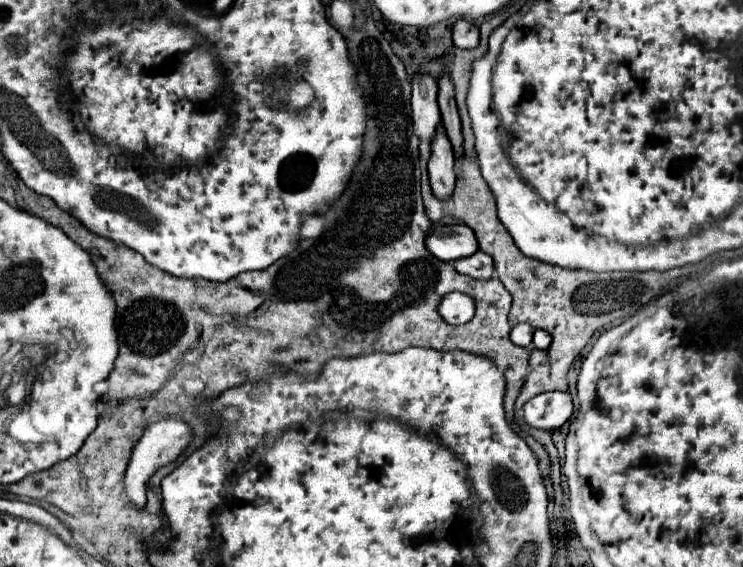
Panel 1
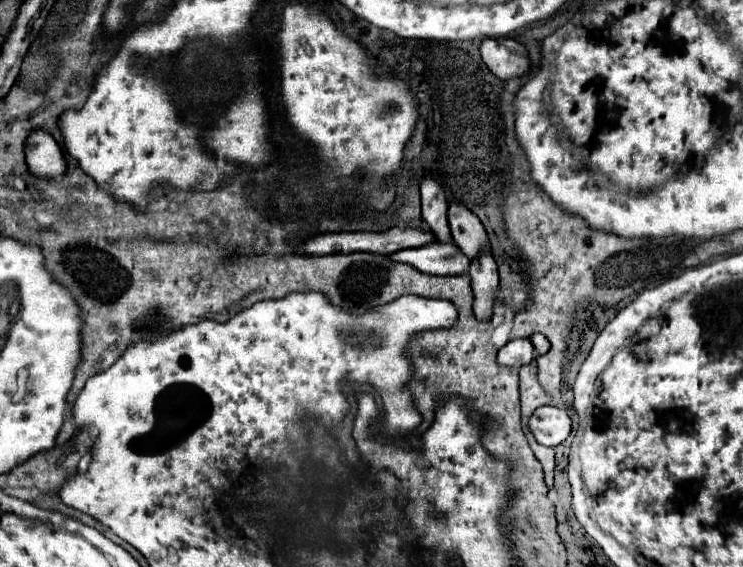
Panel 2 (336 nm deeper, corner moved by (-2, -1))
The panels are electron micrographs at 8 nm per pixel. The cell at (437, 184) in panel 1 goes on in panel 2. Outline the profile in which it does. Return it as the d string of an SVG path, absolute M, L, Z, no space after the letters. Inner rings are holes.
M457 201L449 205L449 225L451 225L455 245L471 261L477 259L481 253L491 251L489 239L487 239L487 233L481 221L477 221L477 217Z

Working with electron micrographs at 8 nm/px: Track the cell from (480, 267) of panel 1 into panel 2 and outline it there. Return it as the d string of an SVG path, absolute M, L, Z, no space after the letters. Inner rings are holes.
M437 241L415 249L401 249L389 255L389 261L413 265L415 269L429 275L461 275L467 273L471 263L455 245Z

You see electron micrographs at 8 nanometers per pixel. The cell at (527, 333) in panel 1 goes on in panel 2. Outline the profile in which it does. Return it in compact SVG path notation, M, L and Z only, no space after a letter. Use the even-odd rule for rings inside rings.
M515 339L509 341L505 347L499 349L497 363L503 367L523 367L535 359L533 345L529 339Z

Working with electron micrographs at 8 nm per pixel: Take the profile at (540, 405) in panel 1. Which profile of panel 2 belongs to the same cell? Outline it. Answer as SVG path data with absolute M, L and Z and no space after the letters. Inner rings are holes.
M547 405L547 407L539 407L533 413L533 417L529 421L529 429L541 445L557 447L571 433L571 419L565 409Z

